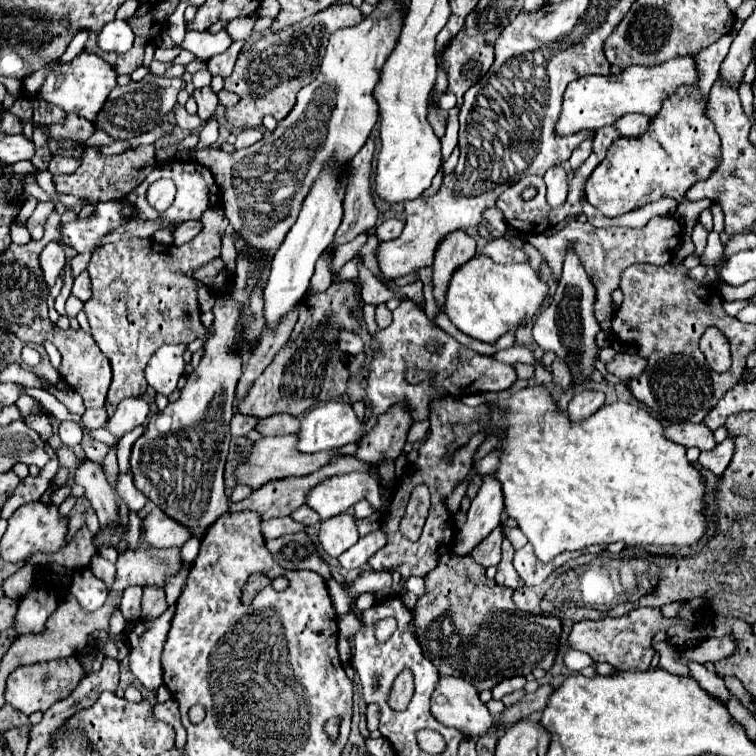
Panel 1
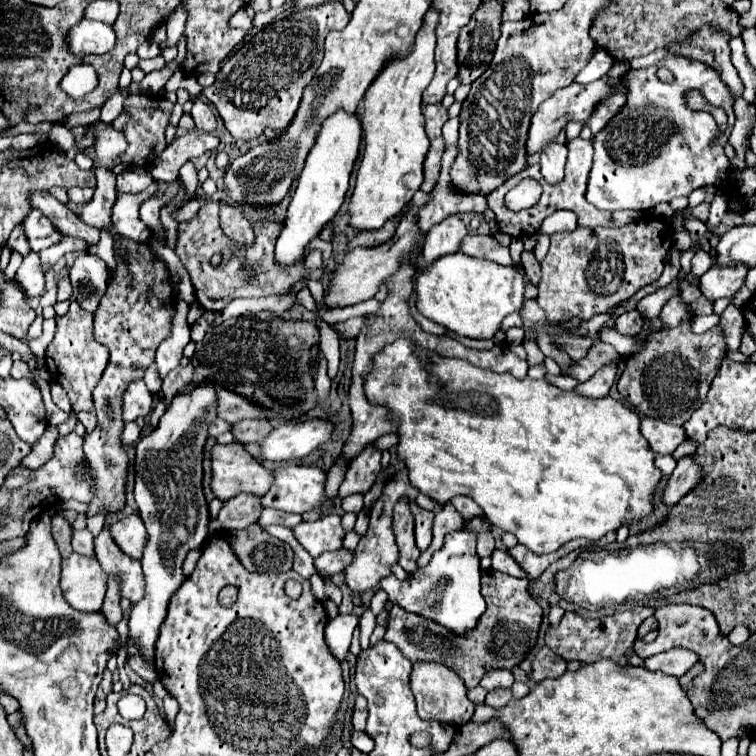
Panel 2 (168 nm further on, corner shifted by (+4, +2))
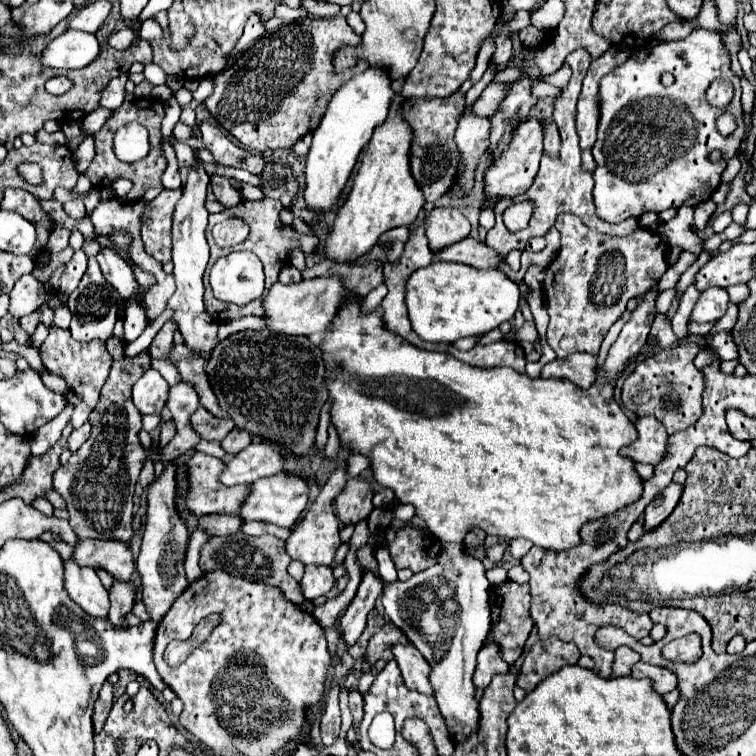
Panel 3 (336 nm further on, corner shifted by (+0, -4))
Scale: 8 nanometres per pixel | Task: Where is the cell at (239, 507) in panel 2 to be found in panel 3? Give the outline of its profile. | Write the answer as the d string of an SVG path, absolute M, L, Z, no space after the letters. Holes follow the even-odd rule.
M208 514L200 518L200 526L210 534L210 536L230 536L240 532L244 520L234 514Z

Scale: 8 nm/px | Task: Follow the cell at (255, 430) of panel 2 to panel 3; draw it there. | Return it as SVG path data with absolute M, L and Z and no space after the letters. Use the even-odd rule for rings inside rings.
M230 430L228 436L222 440L222 448L228 452L228 454L238 454L240 450L244 450L248 444L252 442L252 434L250 432L244 432L244 430Z

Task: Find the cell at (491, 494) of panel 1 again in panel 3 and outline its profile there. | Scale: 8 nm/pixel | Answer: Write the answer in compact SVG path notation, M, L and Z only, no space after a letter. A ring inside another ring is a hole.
M442 544L434 566L414 574L406 582L396 580L388 584L382 594L388 618L432 666L430 684L454 742L460 742L470 732L478 730L480 714L478 702L474 700L472 674L476 668L476 654L490 632L488 588L490 582L484 576L484 564L466 552L464 544Z

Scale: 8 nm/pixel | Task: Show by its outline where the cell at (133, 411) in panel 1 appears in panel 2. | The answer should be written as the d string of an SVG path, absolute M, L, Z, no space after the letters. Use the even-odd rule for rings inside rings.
M136 380L124 392L124 420L132 422L140 416L148 416L152 410L152 392L146 388L144 380Z

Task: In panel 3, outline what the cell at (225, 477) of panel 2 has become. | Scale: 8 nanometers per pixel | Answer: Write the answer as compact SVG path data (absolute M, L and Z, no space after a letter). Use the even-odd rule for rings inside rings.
M196 452L188 462L190 472L190 494L188 508L198 514L236 514L244 496L248 496L250 486L224 486L220 484L220 472L224 472L224 462Z

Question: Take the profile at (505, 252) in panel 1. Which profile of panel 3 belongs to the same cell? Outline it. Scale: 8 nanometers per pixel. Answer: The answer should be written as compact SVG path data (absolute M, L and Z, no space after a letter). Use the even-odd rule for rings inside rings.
M464 238L456 244L446 246L436 254L436 260L448 260L448 262L460 262L474 268L498 268L504 264L502 256L496 256L492 248L488 248L484 242L474 238Z

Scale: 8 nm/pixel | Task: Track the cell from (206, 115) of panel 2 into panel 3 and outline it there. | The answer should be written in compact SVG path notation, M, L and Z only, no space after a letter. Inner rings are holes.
M208 120L200 122L198 128L202 134L204 146L212 152L216 162L226 164L226 166L234 166L234 168L244 168L248 172L262 172L264 160L260 154L252 154L252 152L232 144L232 140L218 126L214 126Z

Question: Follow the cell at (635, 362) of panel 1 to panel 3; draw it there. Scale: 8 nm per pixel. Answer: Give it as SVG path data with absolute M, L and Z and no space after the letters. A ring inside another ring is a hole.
M572 354L566 358L556 358L542 368L544 378L562 378L570 380L580 388L590 388L596 382L596 364L598 356Z

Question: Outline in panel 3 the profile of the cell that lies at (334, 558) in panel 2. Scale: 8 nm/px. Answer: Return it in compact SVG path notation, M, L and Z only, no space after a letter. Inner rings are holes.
M306 566L304 578L300 580L302 592L308 600L314 600L322 594L328 594L334 586L334 570L330 566Z

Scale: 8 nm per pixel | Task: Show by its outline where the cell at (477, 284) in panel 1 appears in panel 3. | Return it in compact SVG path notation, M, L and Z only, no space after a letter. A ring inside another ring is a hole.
M434 260L432 264L416 270L406 282L406 304L408 304L412 330L422 340L430 340L430 342L452 344L458 338L484 336L486 332L498 328L502 322L514 318L518 310L518 298L520 298L518 284L510 280L502 270L480 270L468 264L456 264L456 262Z

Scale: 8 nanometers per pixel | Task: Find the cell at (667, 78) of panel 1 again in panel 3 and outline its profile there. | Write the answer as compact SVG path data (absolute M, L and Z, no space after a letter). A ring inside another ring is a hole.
M528 118L524 120L518 128L516 128L516 136L512 138L510 142L510 148L508 152L504 152L488 170L486 170L486 196L492 196L492 198L512 198L512 196L518 196L518 194L524 194L536 172L538 172L538 164L540 164L540 158L542 158L542 144L544 142L544 124L540 118Z

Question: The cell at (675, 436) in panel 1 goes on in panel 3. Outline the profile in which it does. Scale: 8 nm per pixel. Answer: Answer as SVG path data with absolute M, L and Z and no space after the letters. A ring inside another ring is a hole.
M644 416L636 422L638 440L622 450L624 456L636 462L658 464L668 450L668 432L654 416Z

